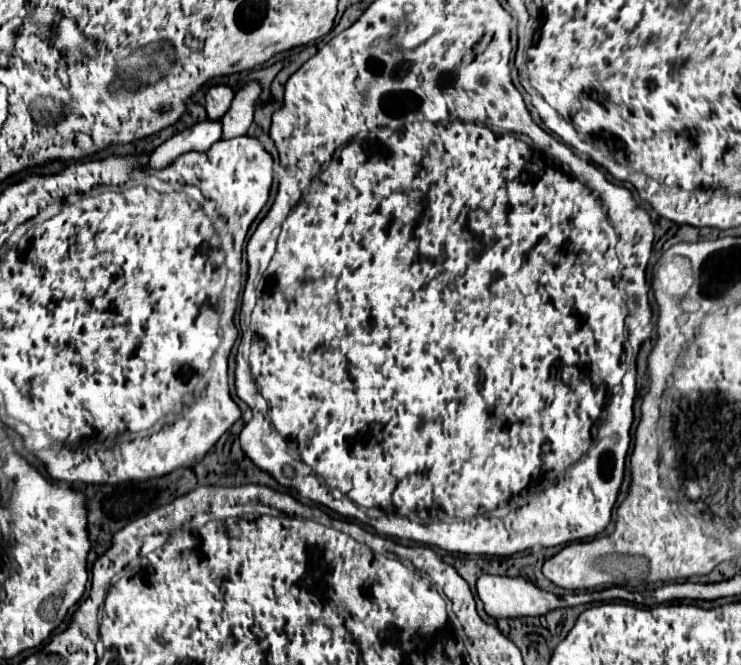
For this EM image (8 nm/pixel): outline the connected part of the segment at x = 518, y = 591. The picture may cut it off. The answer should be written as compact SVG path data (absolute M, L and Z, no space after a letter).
M483 575L477 581L477 595L483 601L483 609L489 617L493 619L519 619L519 617L539 617L539 615L547 615L553 609L563 607L563 599L547 593L539 587L535 587L533 583L525 581L523 577L495 577L495 575Z

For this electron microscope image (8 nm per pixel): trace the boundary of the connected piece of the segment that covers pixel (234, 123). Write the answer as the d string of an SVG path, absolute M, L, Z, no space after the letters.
M255 81L247 83L235 93L231 109L221 119L221 125L223 125L221 139L233 139L233 137L241 137L247 133L253 121L253 107L255 107L259 93L261 93L261 85Z

